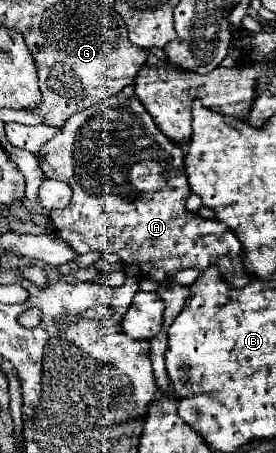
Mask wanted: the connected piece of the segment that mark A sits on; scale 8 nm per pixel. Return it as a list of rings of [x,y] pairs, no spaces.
[[[117,93],[71,115],[61,127],[61,133],[47,141],[37,153],[37,161],[45,177],[59,179],[73,191],[71,203],[65,209],[49,213],[55,235],[77,253],[115,253],[123,263],[143,267],[145,277],[157,283],[173,277],[181,269],[193,267],[205,271],[205,267],[215,265],[219,267],[223,281],[231,283],[229,287],[245,287],[245,283],[249,283],[247,277],[233,277],[233,269],[237,273],[245,273],[241,263],[241,243],[237,237],[221,221],[201,219],[185,209],[189,183],[185,179],[183,159],[185,149],[169,141],[157,129],[151,115],[135,95],[127,97],[125,93]]]

